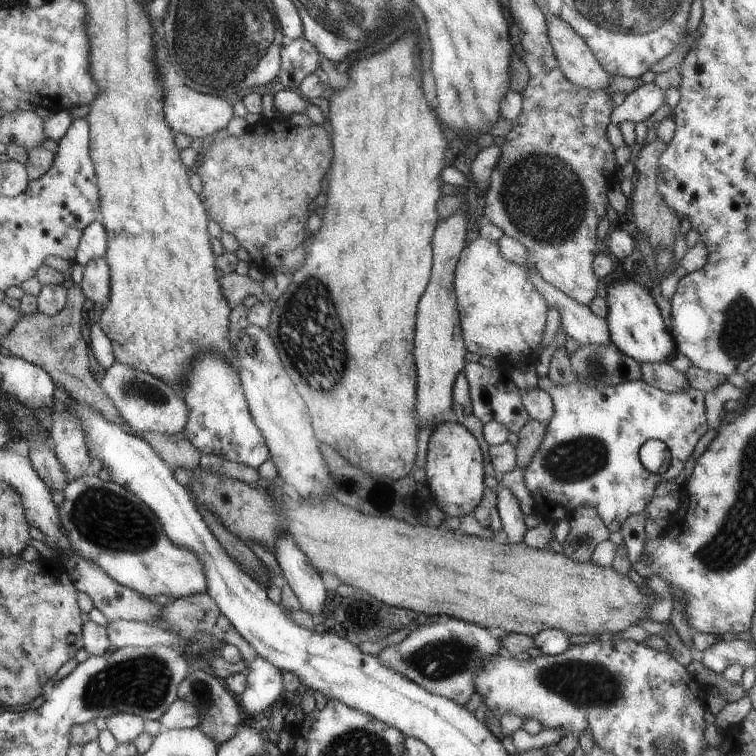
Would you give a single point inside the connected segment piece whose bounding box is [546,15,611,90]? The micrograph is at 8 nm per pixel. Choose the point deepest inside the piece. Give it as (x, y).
(577, 63)

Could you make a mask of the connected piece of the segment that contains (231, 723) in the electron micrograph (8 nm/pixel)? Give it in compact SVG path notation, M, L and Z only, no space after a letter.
M203 670L189 672L178 684L176 698L191 702L197 708L199 722L197 722L196 727L205 736L209 736L215 744L220 745L237 734L240 728L239 720L241 720L239 718L239 714L241 714L240 706L238 701L231 696L231 693L223 688L223 684L219 682L217 677L206 674Z

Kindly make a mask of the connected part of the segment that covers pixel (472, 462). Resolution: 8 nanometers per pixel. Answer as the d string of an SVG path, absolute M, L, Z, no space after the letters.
M453 422L437 423L428 437L425 457L425 485L437 508L448 517L467 517L479 504L483 492L482 452L466 428Z

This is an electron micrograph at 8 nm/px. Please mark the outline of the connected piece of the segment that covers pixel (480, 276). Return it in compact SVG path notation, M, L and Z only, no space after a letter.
M477 235L473 242L465 245L454 270L454 289L462 337L467 351L479 356L492 356L495 359L506 358L513 364L522 361L527 364L535 363L542 349L541 338L545 328L547 302L529 282L527 270L501 256L497 241L491 242Z

